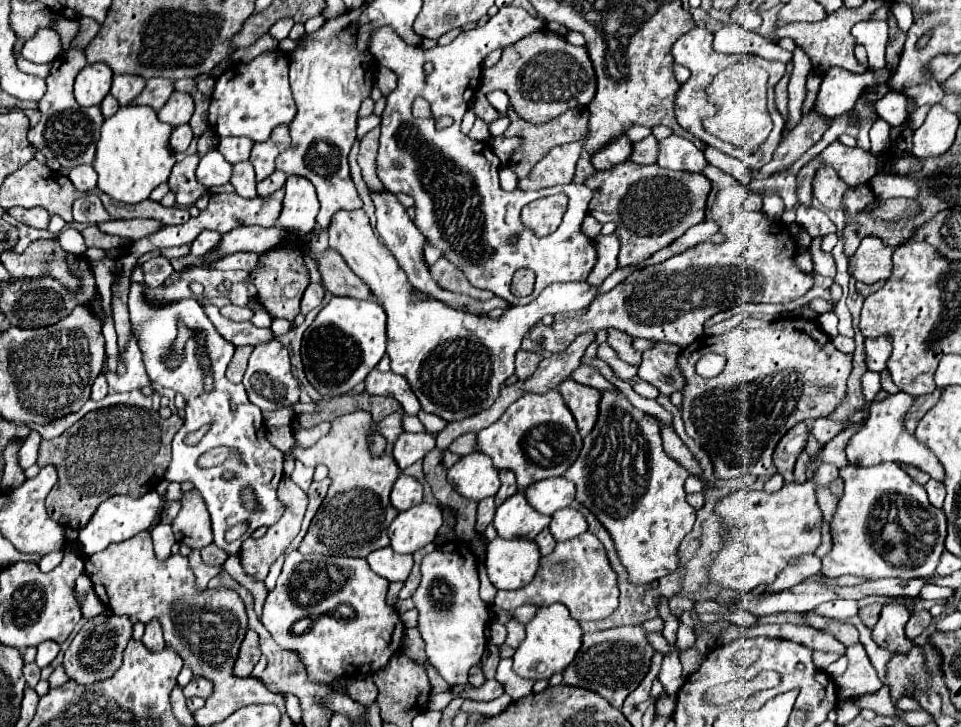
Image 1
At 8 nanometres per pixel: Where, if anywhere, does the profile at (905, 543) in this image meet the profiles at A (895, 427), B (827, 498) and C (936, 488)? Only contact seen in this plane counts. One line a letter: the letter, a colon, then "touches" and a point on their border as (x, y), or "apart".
A: touches (873, 464)
B: touches (834, 512)
C: touches (929, 499)

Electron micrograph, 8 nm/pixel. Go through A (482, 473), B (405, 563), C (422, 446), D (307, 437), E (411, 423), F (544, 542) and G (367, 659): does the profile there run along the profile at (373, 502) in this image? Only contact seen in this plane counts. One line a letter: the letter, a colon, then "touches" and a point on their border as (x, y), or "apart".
A: apart
B: touches (377, 549)
C: touches (392, 451)
D: touches (312, 444)
E: touches (401, 422)
F: apart
G: touches (330, 555)

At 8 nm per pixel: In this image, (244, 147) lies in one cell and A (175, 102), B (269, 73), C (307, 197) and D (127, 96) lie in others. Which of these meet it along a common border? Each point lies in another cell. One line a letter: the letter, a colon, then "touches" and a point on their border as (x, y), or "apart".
A: apart
B: touches (240, 135)
C: apart
D: apart

